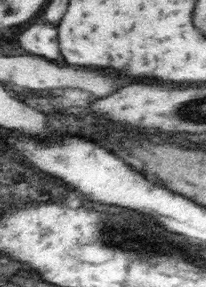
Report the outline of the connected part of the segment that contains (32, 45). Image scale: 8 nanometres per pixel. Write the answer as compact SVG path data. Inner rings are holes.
M34 23L20 35L20 45L44 59L62 59L60 43L58 43L58 29L48 23Z

